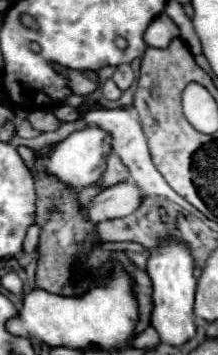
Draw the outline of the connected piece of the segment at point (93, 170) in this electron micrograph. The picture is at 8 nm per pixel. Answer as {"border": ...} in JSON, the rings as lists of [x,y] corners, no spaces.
{"border":[[[87,126],[87,128],[83,128],[83,130],[73,132],[73,134],[67,136],[63,142],[55,144],[49,158],[39,158],[39,156],[35,154],[35,150],[25,148],[25,146],[19,146],[17,150],[19,150],[21,158],[25,160],[25,164],[31,168],[31,172],[45,170],[45,172],[55,174],[57,178],[61,178],[69,188],[81,190],[81,188],[85,188],[85,186],[95,184],[95,182],[103,176],[105,164],[107,164],[107,156],[109,156],[109,152],[111,152],[111,136],[109,136],[109,132],[105,132],[103,128]]]}

